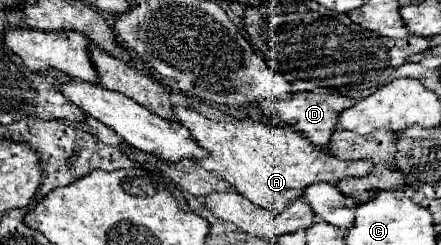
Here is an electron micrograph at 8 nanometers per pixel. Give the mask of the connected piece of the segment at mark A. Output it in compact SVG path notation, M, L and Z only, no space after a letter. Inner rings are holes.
M178 106L176 116L192 132L192 138L208 150L208 158L198 160L198 164L206 170L218 172L222 180L232 184L242 196L270 212L284 210L284 206L300 198L310 184L338 184L344 178L362 178L374 170L374 162L370 160L340 160L316 148L300 132L288 128L268 128L252 120L216 122L182 106Z

